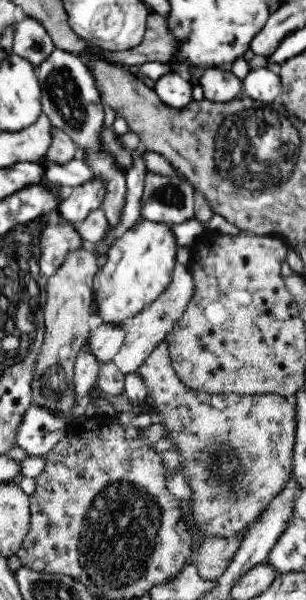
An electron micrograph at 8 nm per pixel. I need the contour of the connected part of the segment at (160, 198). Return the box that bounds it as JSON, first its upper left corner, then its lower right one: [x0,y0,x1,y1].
[141,172,194,223]

